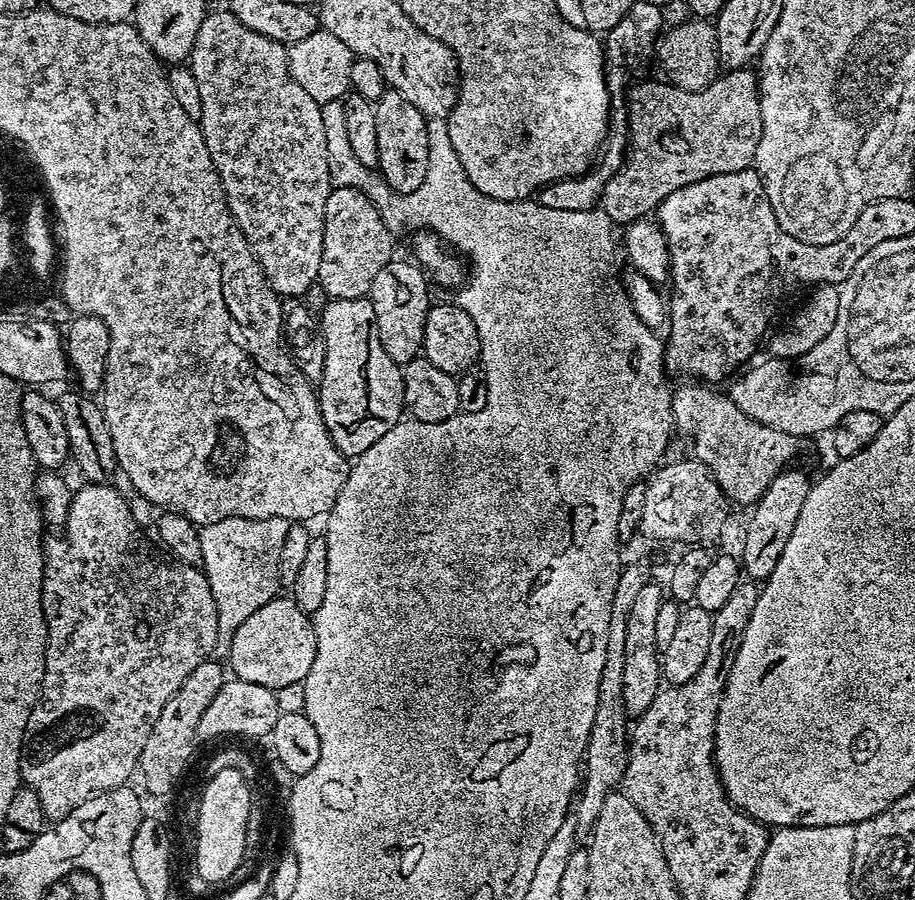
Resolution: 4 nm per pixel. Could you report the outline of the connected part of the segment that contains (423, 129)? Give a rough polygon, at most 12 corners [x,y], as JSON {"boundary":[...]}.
{"boundary":[[386,90],[375,101],[378,172],[396,194],[426,178],[428,120]]}

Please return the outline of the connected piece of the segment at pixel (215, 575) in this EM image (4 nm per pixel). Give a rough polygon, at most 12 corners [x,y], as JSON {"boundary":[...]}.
{"boundary":[[222,518],[199,529],[218,606],[216,648],[282,585],[289,521]]}

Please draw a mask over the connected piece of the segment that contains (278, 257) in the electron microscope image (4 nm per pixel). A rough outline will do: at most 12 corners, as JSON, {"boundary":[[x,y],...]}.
{"boundary":[[231,10],[198,26],[198,123],[276,295],[322,266],[321,104]]}

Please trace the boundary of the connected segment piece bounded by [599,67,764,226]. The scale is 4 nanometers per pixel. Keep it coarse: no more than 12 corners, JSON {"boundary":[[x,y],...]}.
{"boundary":[[751,67],[702,90],[627,93],[628,157],[599,207],[616,226],[702,178],[753,167]]}

